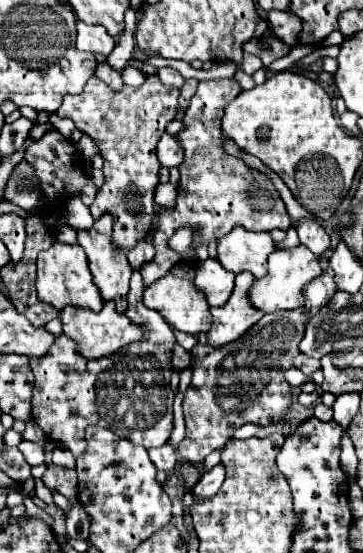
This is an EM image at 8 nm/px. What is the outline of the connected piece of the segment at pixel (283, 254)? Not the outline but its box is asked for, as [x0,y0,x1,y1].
[251,244,321,312]

